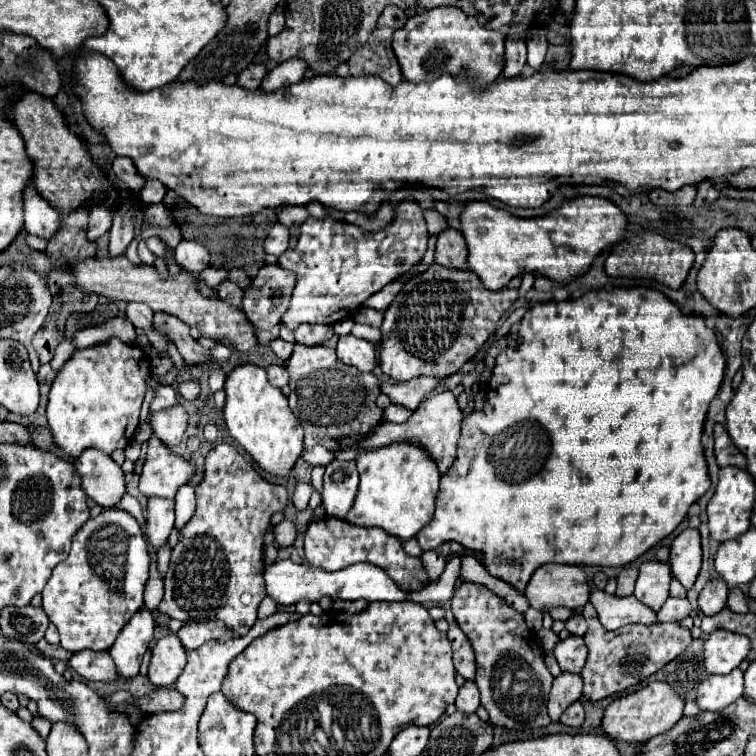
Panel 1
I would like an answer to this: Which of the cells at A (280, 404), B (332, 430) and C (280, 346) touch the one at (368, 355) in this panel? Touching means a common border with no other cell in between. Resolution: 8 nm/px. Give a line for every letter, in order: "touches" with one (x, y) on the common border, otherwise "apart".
A: apart
B: touches (349, 364)
C: apart

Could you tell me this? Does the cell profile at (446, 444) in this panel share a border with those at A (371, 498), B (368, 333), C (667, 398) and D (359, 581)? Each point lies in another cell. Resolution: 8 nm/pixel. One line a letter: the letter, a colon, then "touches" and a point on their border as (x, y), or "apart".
A: touches (409, 441)
B: apart
C: touches (456, 446)
D: apart

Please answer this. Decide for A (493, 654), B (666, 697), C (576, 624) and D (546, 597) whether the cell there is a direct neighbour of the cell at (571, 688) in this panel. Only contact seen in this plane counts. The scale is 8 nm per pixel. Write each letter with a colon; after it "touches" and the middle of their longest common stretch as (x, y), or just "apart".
A: touches (547, 701)
B: apart
C: apart
D: apart

